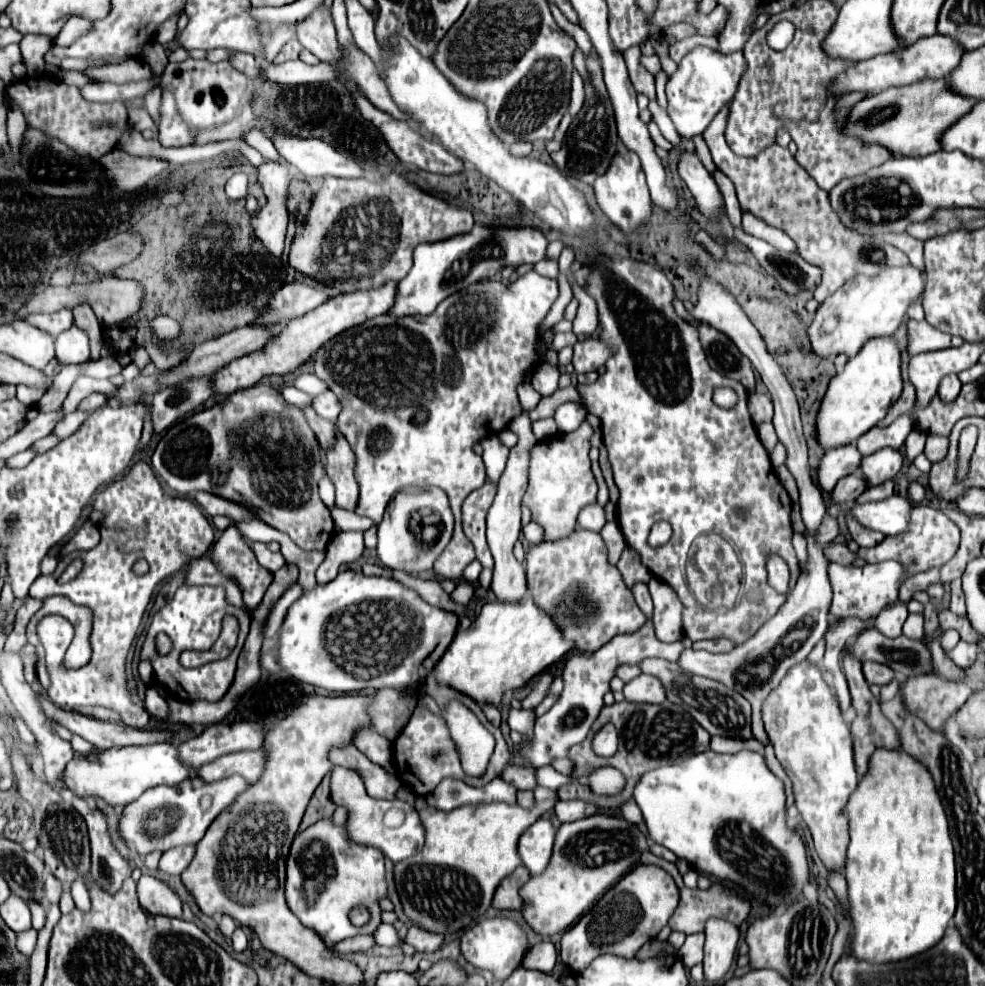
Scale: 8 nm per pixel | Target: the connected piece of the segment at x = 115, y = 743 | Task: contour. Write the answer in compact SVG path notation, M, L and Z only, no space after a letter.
M37 694L37 702L41 710L47 714L49 722L65 726L73 734L79 734L87 742L95 744L99 750L123 748L123 746L133 746L133 744L141 746L141 744L169 740L167 732L145 732L145 730L137 730L125 724L101 722L101 720L95 720L95 718L89 718L71 710L63 710L41 694Z

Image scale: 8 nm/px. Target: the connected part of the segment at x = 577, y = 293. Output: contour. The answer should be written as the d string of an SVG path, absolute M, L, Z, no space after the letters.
M573 284L573 296L579 300L579 310L573 320L575 336L591 336L597 330L597 306L591 296L583 292L581 286Z

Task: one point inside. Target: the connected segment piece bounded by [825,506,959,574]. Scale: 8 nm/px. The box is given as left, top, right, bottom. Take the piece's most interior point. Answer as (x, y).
(932, 539)

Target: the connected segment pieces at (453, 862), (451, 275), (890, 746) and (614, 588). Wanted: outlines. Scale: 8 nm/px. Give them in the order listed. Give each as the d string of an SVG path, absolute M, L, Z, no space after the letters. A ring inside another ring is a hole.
M537 786L533 794L533 808L521 808L507 802L489 802L461 806L451 812L437 810L429 806L423 796L417 796L415 810L427 828L425 846L417 856L395 864L397 892L405 914L415 924L447 936L469 928L489 910L499 882L523 864L517 852L519 836L559 800L557 792L543 786ZM467 876L475 880L475 886L467 886Z
M477 224L467 234L457 234L455 238L419 244L413 252L413 268L409 274L399 280L395 306L389 310L393 316L415 316L415 314L431 314L439 302L443 302L453 292L459 292L475 282L493 278L499 274L503 266L521 266L533 264L545 258L547 238L541 230L525 226L525 228L509 228L509 226L483 226Z
M845 648L843 654L841 654L841 664L843 664L843 672L847 676L847 682L849 682L849 690L851 690L851 698L853 698L853 706L857 710L857 718L853 720L851 724L851 732L855 736L855 766L857 766L857 774L859 778L863 778L869 770L869 760L873 756L875 750L879 748L887 748L887 750L895 750L895 748L901 748L901 742L899 742L899 732L897 728L883 716L881 708L879 708L879 700L875 700L875 696L869 692L869 686L867 686L867 680L861 672L861 662L855 660L855 656Z
M575 530L563 540L529 548L527 584L535 602L555 618L565 638L573 640L581 652L595 652L613 636L637 632L647 622L619 570L607 562L607 548L597 532Z

